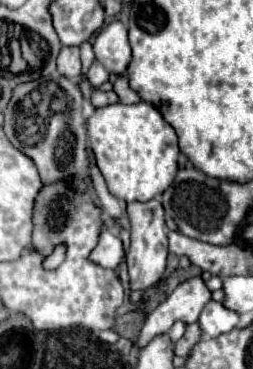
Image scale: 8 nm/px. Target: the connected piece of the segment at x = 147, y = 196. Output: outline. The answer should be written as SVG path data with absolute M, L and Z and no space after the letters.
M146 102L138 104L108 104L96 108L88 118L88 138L96 158L96 166L102 172L112 196L124 202L146 202L162 194L178 172L178 138L158 110Z

